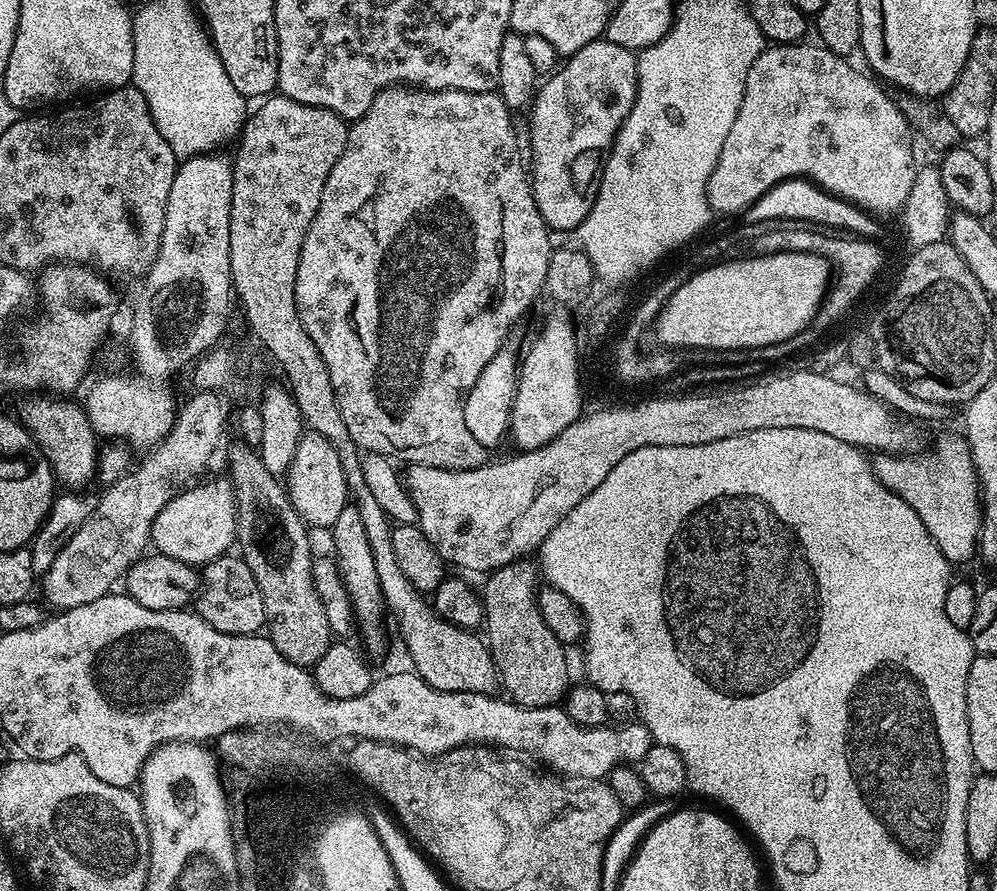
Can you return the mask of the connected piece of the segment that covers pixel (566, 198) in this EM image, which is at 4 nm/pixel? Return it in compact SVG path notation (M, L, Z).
M601 38L582 46L582 50L567 57L556 71L539 85L534 96L536 121L532 124L530 179L538 214L542 214L549 229L556 231L557 228L560 232L571 233L596 205L600 179L604 176L604 162L636 101L637 59L637 53L633 49L623 48L607 38Z

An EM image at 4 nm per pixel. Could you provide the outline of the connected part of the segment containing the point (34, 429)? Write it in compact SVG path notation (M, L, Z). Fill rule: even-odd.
M28 394L20 404L19 419L38 442L44 457L52 468L53 477L68 490L80 490L98 474L98 437L92 428L88 413L72 398L60 394Z

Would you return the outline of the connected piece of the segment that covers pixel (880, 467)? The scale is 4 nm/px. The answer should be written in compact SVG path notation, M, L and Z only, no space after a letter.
M963 435L944 436L940 445L929 456L925 454L876 454L871 457L872 472L884 486L890 489L898 498L904 500L904 507L911 510L920 520L922 526L934 538L938 550L953 565L968 560L977 551L977 540L980 532L981 501L980 484L976 476L975 464L972 461L971 450Z

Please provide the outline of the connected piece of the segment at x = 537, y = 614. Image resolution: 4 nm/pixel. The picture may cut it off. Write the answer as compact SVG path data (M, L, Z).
M521 558L519 560L515 560L513 563L508 563L504 567L495 569L485 579L487 582L484 586L484 592L482 588L481 603L484 605L484 631L486 630L488 634L488 636L486 635L486 643L492 653L493 660L498 669L499 679L501 680L503 689L505 690L506 688L507 690L505 693L509 696L509 699L512 700L513 703L520 704L524 708L545 708L548 705L559 705L565 699L572 681L570 681L570 668L568 666L568 658L566 656L567 649L554 632L550 630L549 624L545 622L544 618L542 618L540 608L537 606L536 593L540 582L540 572L537 565L533 561L532 563L530 561L531 559Z

